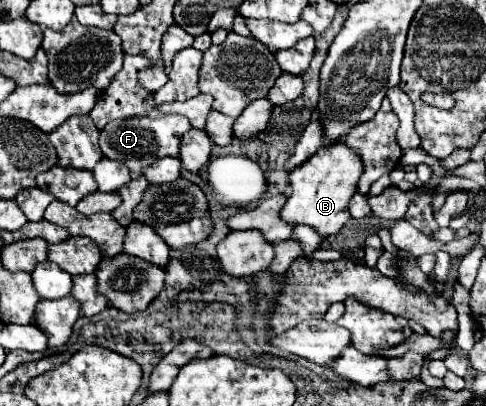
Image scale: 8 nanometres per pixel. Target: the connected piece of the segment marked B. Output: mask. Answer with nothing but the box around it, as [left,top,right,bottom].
[281,141,363,237]

